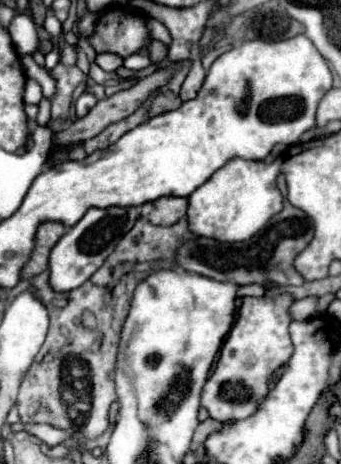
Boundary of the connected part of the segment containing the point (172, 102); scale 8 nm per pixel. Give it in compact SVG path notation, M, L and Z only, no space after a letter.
M164 94L164 96L154 96L154 102L152 102L152 108L148 112L148 116L156 116L156 114L162 114L166 110L176 110L180 106L180 98L174 96L174 94Z

